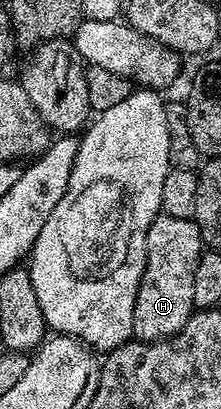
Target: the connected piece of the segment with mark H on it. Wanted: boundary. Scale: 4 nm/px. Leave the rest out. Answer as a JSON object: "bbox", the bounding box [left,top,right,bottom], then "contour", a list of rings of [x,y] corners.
{"bbox":[132,212,203,342],"contour":[[[161,212],[147,231],[146,264],[142,274],[141,287],[135,296],[134,324],[132,337],[139,342],[163,342],[178,334],[195,312],[195,267],[203,253],[201,233],[192,218],[180,218]]]}

